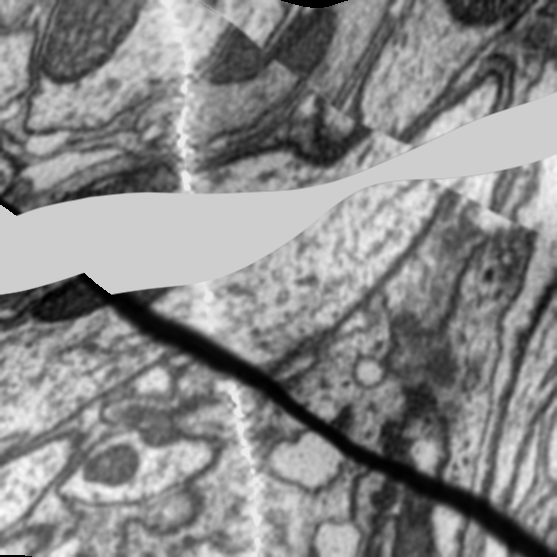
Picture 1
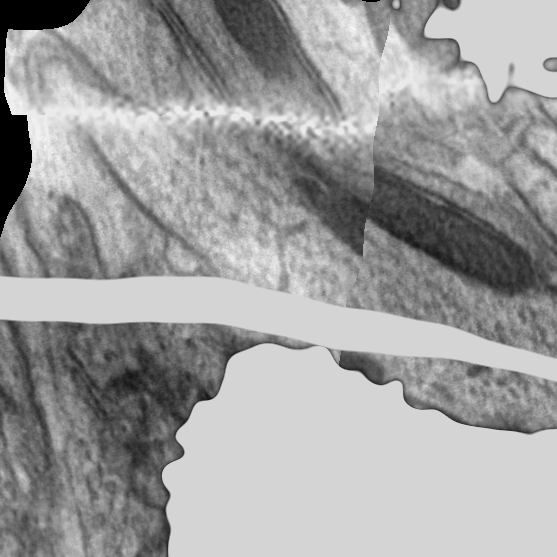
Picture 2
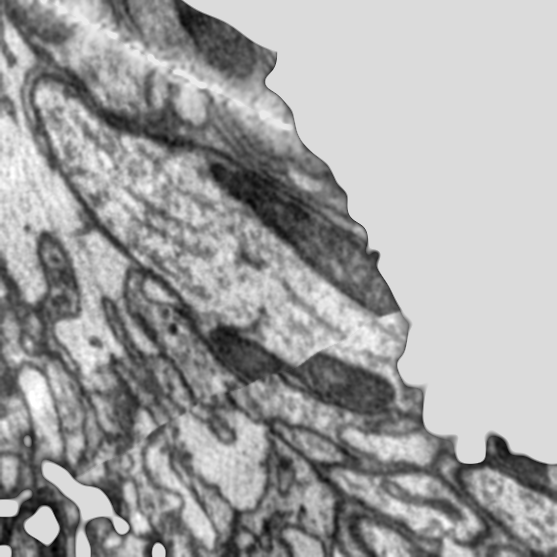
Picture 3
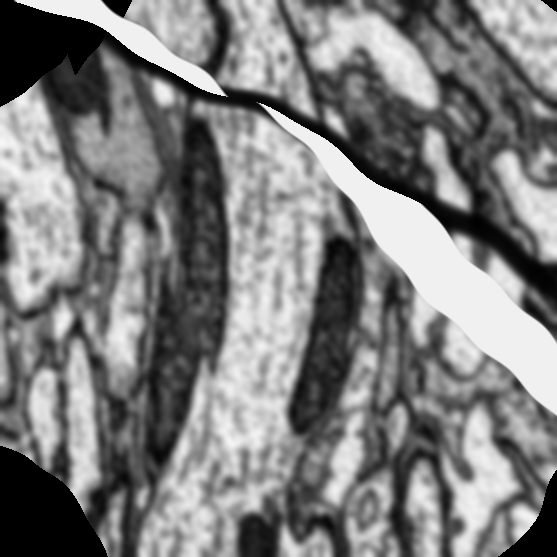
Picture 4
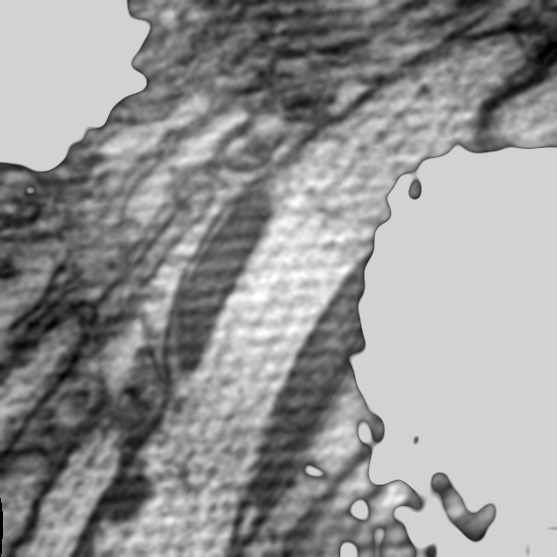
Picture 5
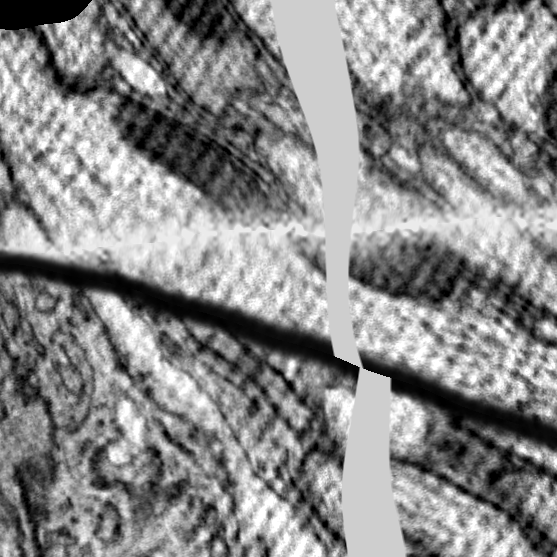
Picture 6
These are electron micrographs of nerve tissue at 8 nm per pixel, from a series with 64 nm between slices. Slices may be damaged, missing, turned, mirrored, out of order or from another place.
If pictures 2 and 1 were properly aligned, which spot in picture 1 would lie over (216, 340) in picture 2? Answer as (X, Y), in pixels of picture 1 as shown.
(333, 356)

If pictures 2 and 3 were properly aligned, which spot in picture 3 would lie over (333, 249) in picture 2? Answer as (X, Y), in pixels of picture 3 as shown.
(312, 280)

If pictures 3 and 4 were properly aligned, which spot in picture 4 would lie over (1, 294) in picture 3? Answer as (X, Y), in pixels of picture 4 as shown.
(443, 71)

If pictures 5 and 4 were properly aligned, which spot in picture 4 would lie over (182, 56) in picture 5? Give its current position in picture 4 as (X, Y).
(496, 172)

